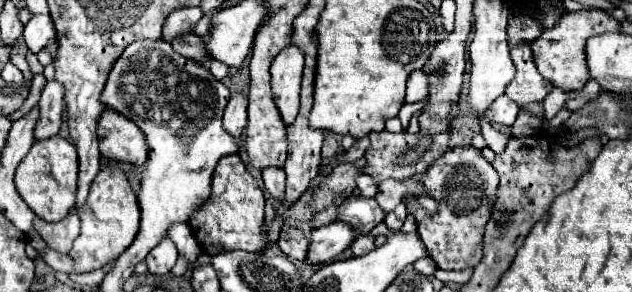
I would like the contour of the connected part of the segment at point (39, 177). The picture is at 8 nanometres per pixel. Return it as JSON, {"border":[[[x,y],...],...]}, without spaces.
{"border":[[[52,136],[40,140],[32,146],[26,158],[16,170],[16,188],[28,208],[46,222],[58,222],[76,206],[76,186],[78,186],[78,154],[62,136]]]}

